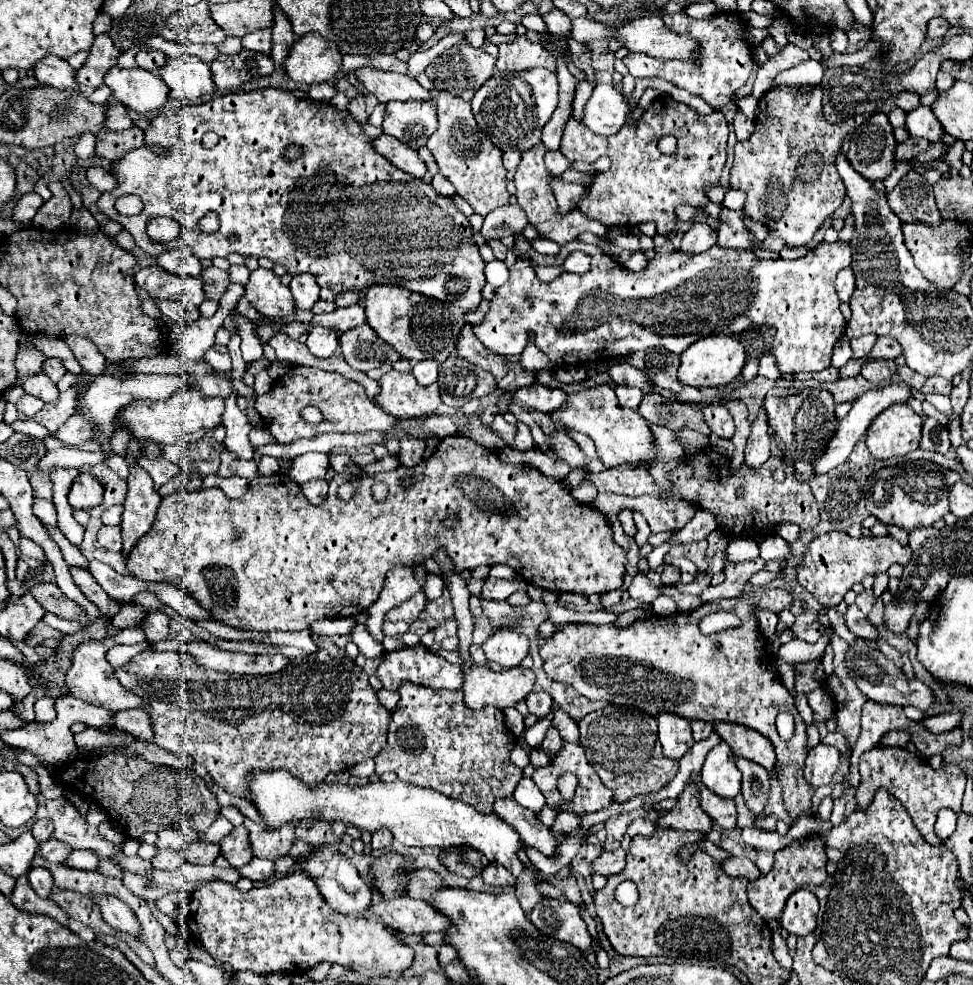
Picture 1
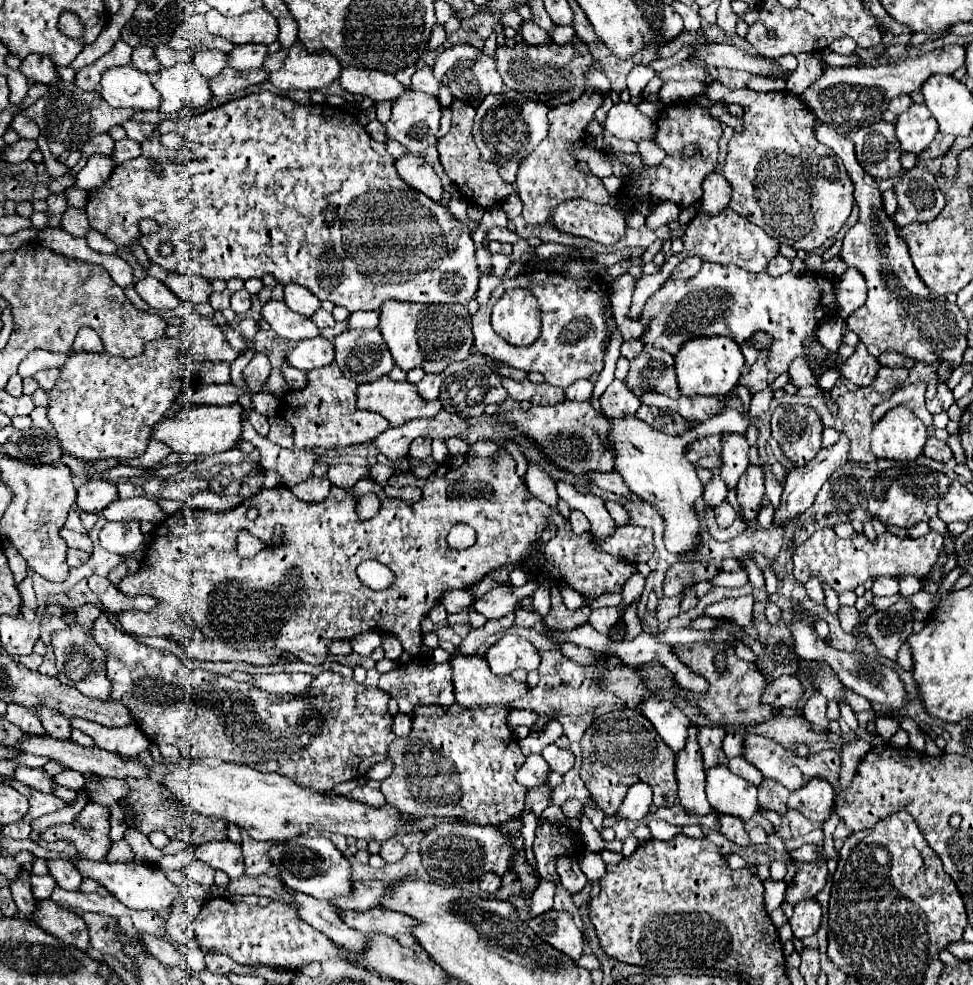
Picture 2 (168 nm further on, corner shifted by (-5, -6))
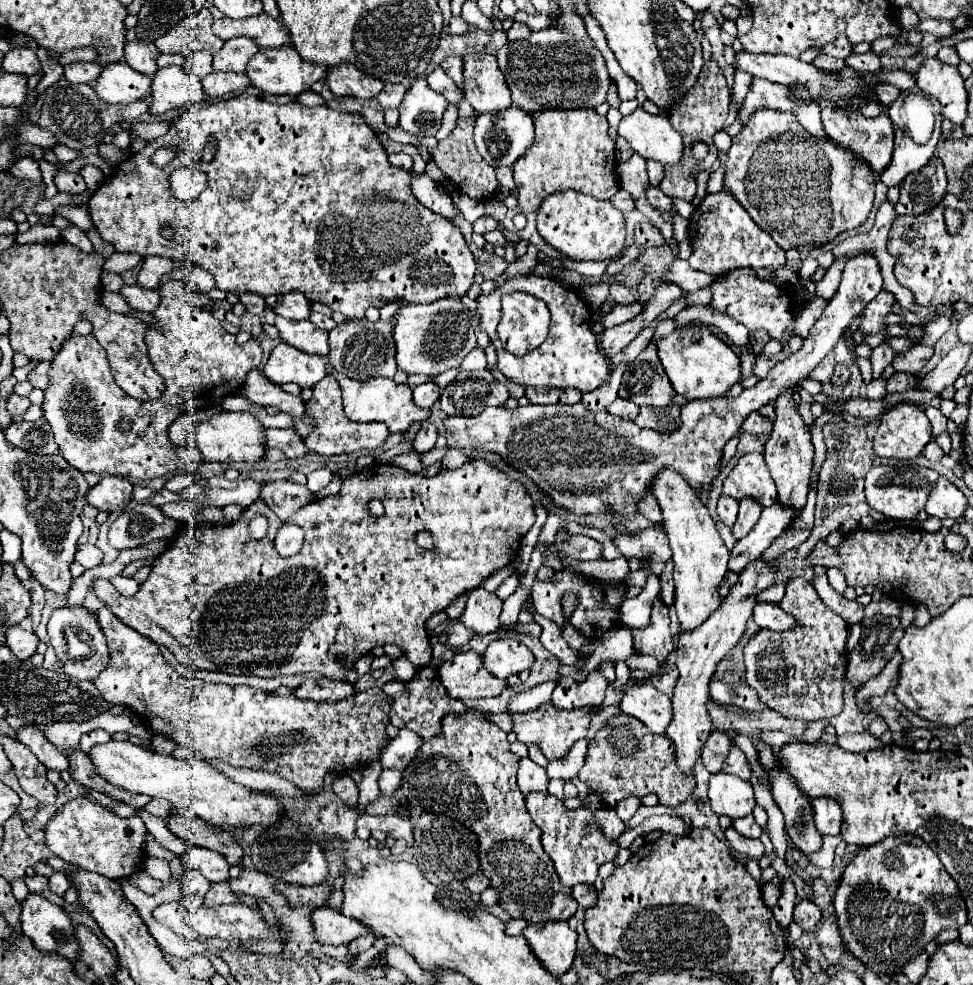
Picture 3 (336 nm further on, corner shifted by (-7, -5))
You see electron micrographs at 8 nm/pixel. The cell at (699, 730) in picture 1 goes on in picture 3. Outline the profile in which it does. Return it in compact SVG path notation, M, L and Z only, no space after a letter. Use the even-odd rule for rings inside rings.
M714 731L704 749L702 749L702 761L704 761L704 767L710 771L710 773L718 773L724 759L728 757L728 751L730 751L732 743L730 743L730 737L726 733L720 733L720 731Z

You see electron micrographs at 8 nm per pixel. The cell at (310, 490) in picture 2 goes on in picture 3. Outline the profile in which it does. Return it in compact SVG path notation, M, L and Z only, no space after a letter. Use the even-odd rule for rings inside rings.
M270 481L260 491L260 499L282 519L286 521L294 511L310 503L314 497L306 485L292 481Z

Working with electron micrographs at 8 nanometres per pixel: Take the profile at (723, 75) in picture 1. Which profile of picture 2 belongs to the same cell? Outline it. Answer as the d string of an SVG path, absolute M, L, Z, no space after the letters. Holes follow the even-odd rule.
M636 64L630 70L630 74L628 74L628 92L630 92L630 96L632 98L638 98L648 82L656 76L658 76L658 73L652 68L642 66L642 64Z

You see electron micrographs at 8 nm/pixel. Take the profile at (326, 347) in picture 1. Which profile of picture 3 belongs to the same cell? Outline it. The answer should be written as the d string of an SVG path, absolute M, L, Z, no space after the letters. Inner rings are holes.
M278 343L260 373L276 385L298 383L300 387L312 387L326 377L326 363L320 355L304 355L286 343Z

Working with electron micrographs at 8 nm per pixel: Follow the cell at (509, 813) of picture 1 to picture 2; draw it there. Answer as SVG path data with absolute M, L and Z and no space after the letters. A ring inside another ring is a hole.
M558 856L556 872L560 876L560 884L568 892L580 892L588 882L586 874L578 866L578 858L574 858L574 856Z

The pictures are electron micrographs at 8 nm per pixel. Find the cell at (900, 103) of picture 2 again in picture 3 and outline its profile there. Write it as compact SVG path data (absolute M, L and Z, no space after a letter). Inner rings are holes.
M882 81L880 87L876 87L876 95L878 95L878 99L888 107L890 103L896 101L896 97L900 95L900 89L894 87L894 85L890 85L890 83L886 83L886 81Z

